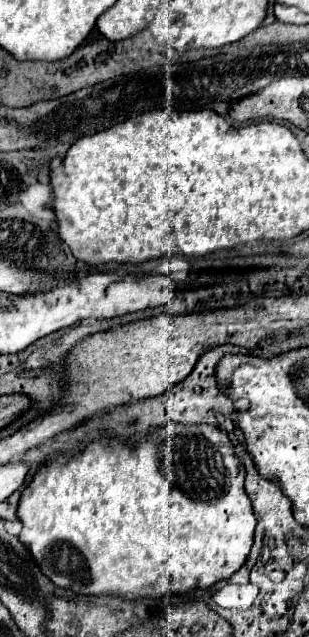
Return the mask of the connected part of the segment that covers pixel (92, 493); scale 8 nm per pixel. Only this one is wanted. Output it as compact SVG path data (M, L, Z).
M167 423L141 435L131 445L115 437L103 439L107 437L77 443L75 451L55 453L41 463L33 481L21 493L17 517L23 529L19 539L31 551L43 575L75 593L139 599L211 587L231 577L247 561L257 519L243 487L245 469L237 463L223 429L203 423Z

